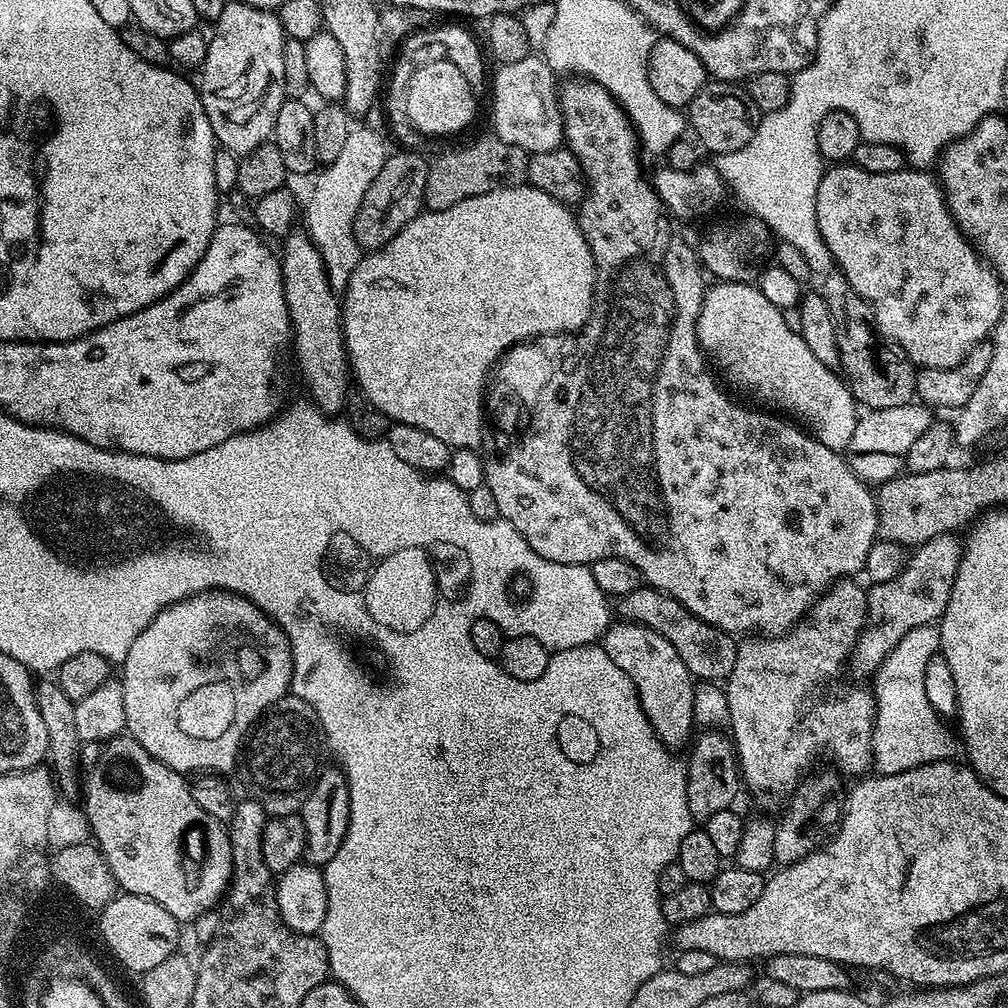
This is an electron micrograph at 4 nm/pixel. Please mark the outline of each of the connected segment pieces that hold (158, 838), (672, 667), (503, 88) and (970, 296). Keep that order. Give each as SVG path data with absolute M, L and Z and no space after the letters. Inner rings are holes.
M121 734L103 745L101 757L98 758L97 764L86 772L86 779L82 784L83 792L82 809L88 817L91 839L94 841L95 847L99 848L101 854L104 855L104 860L110 866L117 885L127 895L150 898L161 904L166 910L170 910L170 914L174 914L174 918L181 922L187 922L187 920L188 922L195 922L201 914L215 909L223 901L228 890L228 883L232 880L232 859L230 858L228 829L221 821L210 818L210 814L206 814L206 810L202 810L202 806L198 806L198 802L194 802L189 781L181 773L155 760L133 736Z
M612 622L602 637L602 647L610 654L614 666L624 671L626 678L634 682L642 710L654 730L654 734L669 750L677 750L691 741L696 724L696 689L690 670L678 658L678 650L654 630L641 624Z
M531 54L526 58L522 58L520 62L510 62L509 64L501 64L496 68L496 77L491 77L490 86L492 82L492 128L491 131L494 135L502 142L506 142L510 146L522 146L522 150L527 152L549 152L555 148L561 147L562 141L564 140L564 119L560 113L560 101L558 99L558 80L554 75L551 68L544 63L543 59L539 55Z
M851 162L837 163L818 182L816 217L833 265L868 303L879 335L899 346L913 365L953 368L968 357L973 346L991 337L1006 303L1001 277L948 213L944 189L931 171L870 174Z

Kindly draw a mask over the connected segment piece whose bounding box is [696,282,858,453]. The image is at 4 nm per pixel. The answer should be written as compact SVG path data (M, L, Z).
M755 283L713 285L705 291L696 319L696 337L705 357L746 395L761 400L761 405L777 413L787 414L822 446L843 453L850 446L850 438L854 438L858 419L858 405L847 383L818 362L810 346L802 342L799 331L789 326L788 316L773 306Z

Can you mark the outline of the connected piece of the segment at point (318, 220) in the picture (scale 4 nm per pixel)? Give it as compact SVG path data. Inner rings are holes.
M355 127L345 146L334 162L325 165L316 175L316 182L306 202L305 231L322 254L326 266L328 280L337 292L347 287L350 274L357 268L362 258L362 249L354 238L353 220L357 216L362 198L370 188L374 177L382 170L388 149L385 148L381 136L368 129Z

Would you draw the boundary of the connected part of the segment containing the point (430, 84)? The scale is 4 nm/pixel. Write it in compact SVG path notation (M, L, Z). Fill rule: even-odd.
M448 59L430 62L430 66L414 70L410 86L406 86L407 123L428 136L452 136L475 118L476 96L477 93L466 82L465 75Z

